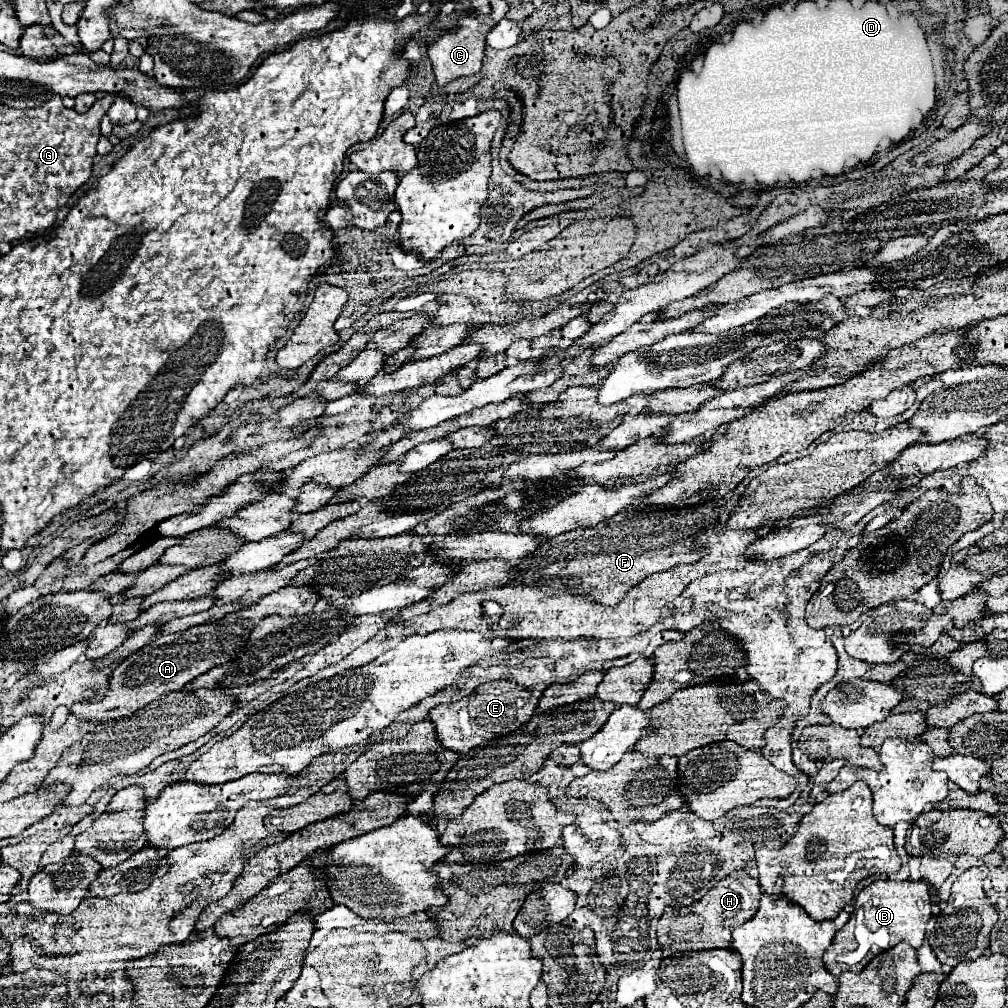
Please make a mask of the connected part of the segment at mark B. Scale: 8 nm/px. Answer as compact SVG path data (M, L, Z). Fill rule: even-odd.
M875 880L873 884L865 886L855 898L855 912L851 914L849 922L835 934L829 950L823 956L823 962L833 976L839 976L843 970L851 970L851 972L863 970L865 964L875 954L888 950L903 940L909 942L913 948L919 948L923 944L929 918L931 918L931 898L927 884L923 880L903 880L903 882ZM857 940L870 940L871 949L867 952L867 956L857 964L839 962L839 956L853 952L857 948Z

